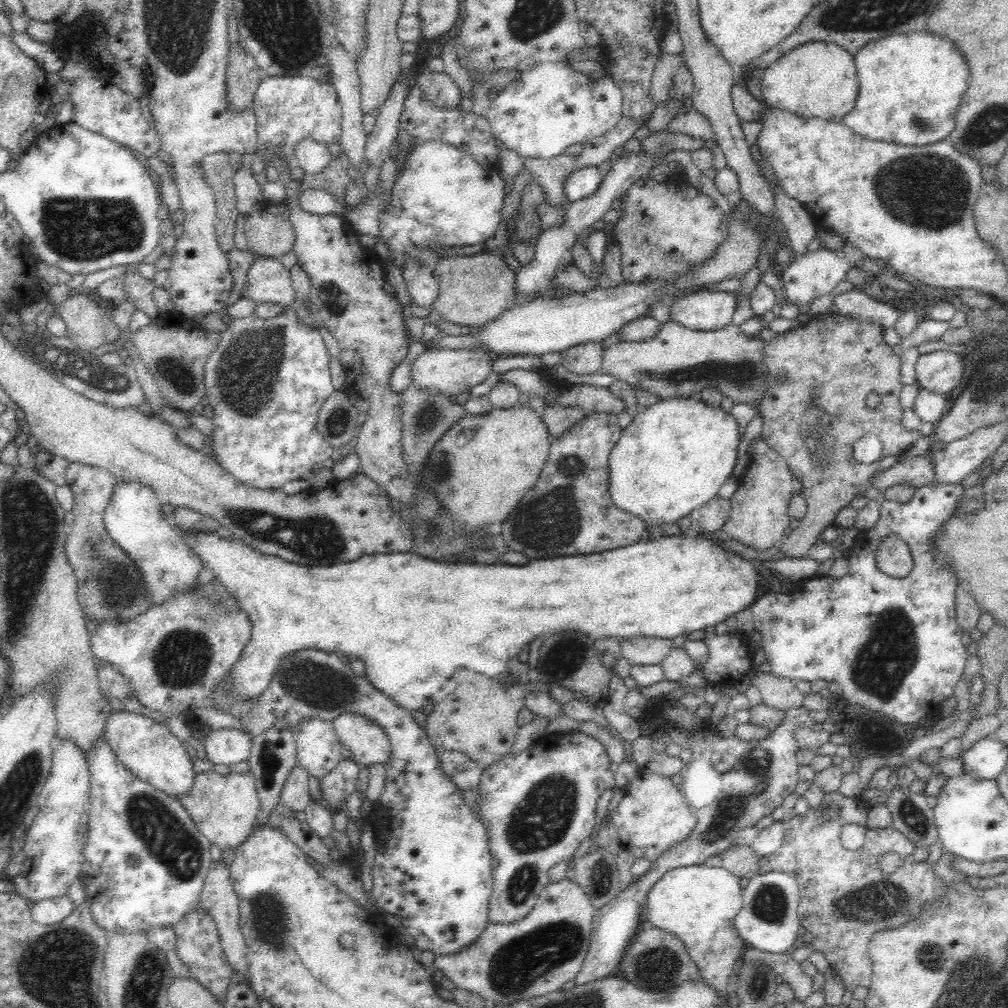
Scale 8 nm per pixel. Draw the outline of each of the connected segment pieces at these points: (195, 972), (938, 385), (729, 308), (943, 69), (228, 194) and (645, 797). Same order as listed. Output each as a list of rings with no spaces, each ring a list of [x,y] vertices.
[[[195,910],[187,914],[183,921],[176,923],[173,929],[177,938],[174,952],[186,966],[189,976],[208,989],[223,1004],[230,984],[232,969],[223,956],[214,919],[205,910]]]
[[[936,350],[919,355],[914,364],[914,383],[922,389],[943,394],[950,394],[962,382],[964,358],[954,352]]]
[[[695,291],[669,304],[669,321],[698,332],[720,330],[732,322],[736,308],[735,292]]]
[[[922,32],[900,33],[865,44],[853,55],[858,77],[858,96],[854,108],[841,122],[866,139],[903,145],[922,146],[946,139],[954,130],[954,114],[968,88],[968,62],[944,36]]]
[[[229,153],[206,155],[201,164],[205,179],[209,182],[214,197],[216,197],[215,233],[218,244],[225,253],[234,248],[234,229],[238,217],[235,182]]]
[[[640,768],[638,776],[623,788],[623,798],[611,815],[612,823],[620,835],[623,849],[632,852],[635,860],[656,862],[660,855],[684,842],[697,826],[697,818],[691,813],[678,786],[666,776],[659,776],[648,768]]]

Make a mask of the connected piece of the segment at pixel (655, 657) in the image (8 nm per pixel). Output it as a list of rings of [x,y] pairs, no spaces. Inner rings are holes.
[[[637,636],[621,640],[621,656],[631,665],[661,664],[672,649],[672,639]]]

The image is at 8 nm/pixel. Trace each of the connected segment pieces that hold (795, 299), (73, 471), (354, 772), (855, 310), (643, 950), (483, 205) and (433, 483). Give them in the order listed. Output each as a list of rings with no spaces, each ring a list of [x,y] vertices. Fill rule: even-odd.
[[[846,242],[841,252],[832,252],[825,248],[794,258],[788,268],[782,272],[784,300],[797,308],[806,304],[810,306],[816,298],[830,294],[839,282],[845,280],[845,274],[851,270],[851,267],[854,267],[854,264],[862,264],[864,257],[865,254],[860,249]]]
[[[74,462],[69,463],[66,469],[65,484],[74,495],[71,512],[75,516],[67,536],[65,554],[76,577],[78,602],[85,618],[96,620],[98,624],[132,620],[134,616],[146,612],[152,604],[147,597],[143,574],[134,560],[112,540],[103,523],[104,511],[112,498],[115,478],[105,468]]]
[[[342,759],[328,775],[318,780],[316,792],[309,792],[312,802],[316,802],[337,817],[342,813],[342,806],[355,793],[360,765],[352,760]]]
[[[857,287],[836,296],[833,304],[838,309],[839,315],[844,318],[862,323],[878,323],[884,329],[893,326],[900,316],[892,306],[871,298]]]
[[[644,925],[632,937],[631,943],[618,966],[621,978],[646,991],[663,991],[679,987],[683,982],[701,980],[696,963],[690,959],[684,943],[662,929]]]
[[[428,141],[416,147],[405,160],[402,170],[397,172],[392,200],[388,210],[379,214],[380,234],[386,240],[385,244],[393,262],[400,268],[406,262],[419,260],[430,269],[435,268],[440,256],[438,248],[450,246],[472,246],[494,236],[500,224],[500,208],[504,200],[504,179],[498,169],[484,169],[470,153],[462,152],[444,141]]]
[[[519,403],[512,408],[501,410],[493,408],[488,414],[479,416],[464,416],[452,427],[448,428],[442,438],[430,448],[428,460],[420,468],[418,476],[413,482],[418,481],[420,489],[434,492],[440,507],[444,507],[454,521],[458,520],[468,530],[482,530],[484,526],[502,524],[508,515],[517,507],[522,496],[532,488],[540,476],[541,470],[549,454],[550,436],[548,429],[538,413],[529,405],[521,406]]]

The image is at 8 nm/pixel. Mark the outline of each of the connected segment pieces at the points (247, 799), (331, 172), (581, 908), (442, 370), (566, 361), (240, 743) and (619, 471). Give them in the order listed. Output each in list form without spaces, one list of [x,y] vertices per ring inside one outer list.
[[[212,769],[202,771],[195,775],[190,791],[176,797],[176,800],[188,812],[198,831],[221,852],[236,850],[254,831],[256,818],[260,814],[260,800],[251,771],[248,774],[230,773],[228,776],[220,776]]]
[[[344,150],[341,155],[334,157],[329,164],[320,174],[317,175],[304,175],[300,181],[300,189],[322,189],[338,203],[345,206],[345,194],[347,186],[350,184],[350,177],[348,177],[348,157]]]
[[[562,878],[561,882],[550,883],[540,894],[536,906],[520,920],[510,924],[486,922],[484,932],[468,946],[454,954],[436,954],[433,966],[441,970],[444,977],[456,987],[474,993],[485,1000],[487,1005],[509,1005],[518,1001],[529,1001],[545,994],[560,991],[562,986],[573,980],[580,972],[591,943],[592,921],[595,908],[590,897],[574,881]]]
[[[427,349],[413,362],[409,375],[412,385],[416,385],[418,389],[433,389],[446,396],[454,397],[461,392],[469,392],[473,386],[484,382],[490,372],[493,372],[492,362],[498,358],[500,358],[498,355],[486,350]]]
[[[588,342],[562,350],[561,363],[574,374],[591,375],[599,372],[604,358],[603,344]]]
[[[236,729],[210,730],[201,739],[204,757],[214,765],[232,765],[248,760],[252,736]]]
[[[661,399],[650,408],[640,409],[612,447],[607,464],[608,493],[616,507],[646,521],[646,524],[675,523],[718,494],[720,486],[732,475],[736,456],[738,426],[734,416],[720,407],[711,408],[698,399]]]

